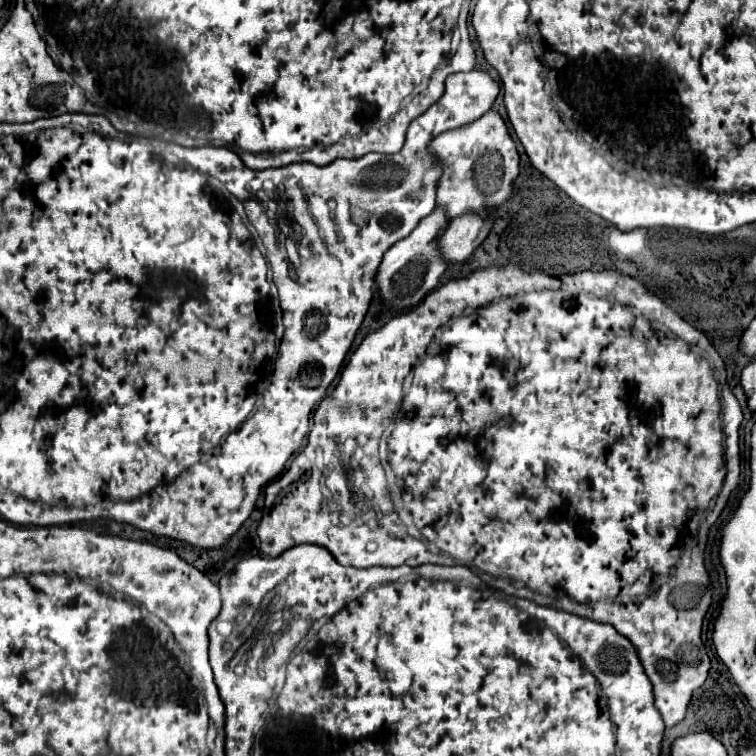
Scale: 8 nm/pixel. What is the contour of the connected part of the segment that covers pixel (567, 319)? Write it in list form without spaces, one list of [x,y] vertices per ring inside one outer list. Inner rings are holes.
[[[490,266],[490,268],[484,268],[484,270],[476,270],[476,272],[472,272],[472,274],[470,274],[470,276],[466,276],[466,278],[458,278],[458,280],[450,280],[450,282],[448,282],[448,284],[444,284],[444,286],[442,286],[442,288],[436,288],[436,290],[432,290],[432,292],[430,292],[430,294],[428,294],[428,296],[426,296],[426,298],[424,298],[424,300],[422,300],[422,302],[420,302],[420,304],[418,304],[418,306],[416,306],[416,308],[412,308],[412,310],[408,310],[408,312],[404,312],[404,314],[398,314],[398,316],[394,316],[394,318],[390,318],[390,320],[388,320],[388,322],[386,322],[386,324],[384,324],[384,328],[380,328],[380,330],[376,330],[376,332],[372,332],[372,334],[368,334],[368,336],[366,336],[366,338],[364,338],[364,340],[362,340],[362,344],[360,344],[360,346],[358,346],[358,350],[356,350],[356,352],[354,352],[354,354],[352,354],[352,358],[350,358],[350,362],[348,362],[348,364],[346,364],[346,366],[344,366],[344,370],[342,370],[342,374],[340,374],[340,380],[338,380],[338,384],[336,384],[336,388],[334,388],[334,390],[332,390],[332,394],[330,394],[330,396],[328,396],[328,398],[324,398],[324,400],[322,400],[322,402],[320,402],[320,404],[318,404],[318,408],[316,408],[316,412],[313,412],[313,428],[312,428],[312,432],[310,432],[310,433],[309,433],[309,435],[308,435],[308,443],[307,443],[307,444],[306,444],[306,448],[304,448],[304,450],[302,450],[302,452],[300,452],[300,454],[298,454],[298,456],[296,456],[296,458],[294,458],[294,460],[292,460],[292,464],[290,464],[290,468],[288,468],[288,470],[286,470],[286,472],[284,472],[284,474],[282,474],[282,476],[280,476],[280,480],[272,480],[272,482],[270,482],[270,484],[268,484],[268,486],[266,486],[266,490],[264,490],[264,494],[266,494],[266,506],[264,506],[264,516],[262,516],[262,522],[260,522],[260,528],[258,528],[258,538],[260,538],[260,542],[262,542],[262,546],[260,546],[260,548],[262,548],[262,554],[264,554],[264,556],[272,556],[272,558],[274,558],[274,556],[280,556],[280,554],[282,554],[282,552],[284,552],[284,550],[288,550],[288,548],[292,548],[292,546],[296,546],[296,544],[304,544],[304,542],[310,542],[310,544],[318,544],[318,546],[324,546],[324,548],[328,548],[328,550],[330,550],[330,552],[332,552],[332,554],[334,554],[334,558],[336,558],[336,560],[338,560],[338,562],[340,562],[340,564],[344,564],[344,566],[354,566],[354,568],[370,568],[370,566],[402,566],[402,564],[408,564],[408,566],[420,566],[420,564],[428,564],[428,562],[432,562],[432,564],[446,564],[446,566],[454,566],[454,564],[464,564],[464,566],[468,566],[468,568],[478,568],[478,570],[474,570],[474,572],[476,572],[476,574],[478,574],[478,576],[480,576],[480,578],[482,578],[482,580],[484,580],[484,582],[488,582],[488,584],[492,584],[492,586],[494,586],[494,588],[498,588],[498,590],[502,590],[502,592],[506,592],[506,594],[510,594],[510,596],[518,596],[518,598],[528,598],[528,600],[534,600],[534,602],[538,602],[538,604],[542,604],[542,606],[556,606],[556,608],[560,608],[560,610],[566,610],[566,612],[572,612],[572,614],[580,614],[580,616],[586,616],[586,618],[592,618],[592,620],[596,620],[596,622],[612,622],[612,624],[614,624],[614,628],[616,628],[616,630],[618,630],[618,632],[620,632],[620,634],[624,634],[624,636],[626,636],[626,638],[630,638],[630,642],[632,642],[632,644],[634,644],[634,646],[636,646],[636,650],[638,650],[638,656],[640,656],[640,660],[642,660],[642,666],[644,666],[644,670],[646,670],[646,676],[648,676],[648,678],[650,678],[650,682],[652,682],[652,686],[654,686],[654,706],[656,706],[656,708],[658,708],[658,712],[660,712],[660,714],[662,714],[662,718],[664,718],[664,724],[666,724],[666,726],[668,726],[668,728],[670,728],[670,726],[674,726],[674,724],[678,724],[678,722],[682,722],[682,720],[684,720],[684,716],[686,716],[686,708],[688,708],[688,702],[690,702],[690,698],[692,698],[692,694],[694,694],[694,690],[696,690],[696,688],[700,688],[700,686],[702,686],[702,684],[704,684],[704,680],[706,680],[706,676],[708,676],[708,668],[710,668],[710,658],[708,658],[708,654],[706,654],[706,650],[704,650],[704,646],[702,646],[702,640],[700,640],[700,634],[702,634],[702,620],[704,620],[704,616],[706,616],[706,610],[708,610],[708,606],[710,606],[710,604],[712,604],[712,588],[710,588],[710,578],[708,578],[708,574],[706,574],[706,567],[705,567],[705,551],[706,551],[706,544],[707,544],[707,541],[708,541],[708,539],[707,539],[707,537],[708,537],[708,533],[709,533],[709,530],[710,530],[710,528],[711,528],[711,526],[713,526],[713,525],[714,525],[714,524],[715,524],[715,522],[716,522],[716,521],[717,521],[717,520],[718,520],[718,518],[719,518],[719,516],[720,516],[720,514],[721,514],[721,513],[722,513],[722,511],[723,511],[723,510],[724,510],[724,508],[725,508],[725,507],[726,507],[726,505],[727,505],[727,502],[728,502],[728,499],[729,499],[729,496],[730,496],[730,495],[731,495],[731,493],[732,493],[732,492],[733,492],[733,491],[734,491],[734,490],[735,490],[735,489],[736,489],[736,488],[737,488],[737,487],[738,487],[738,486],[739,486],[739,482],[740,482],[740,478],[739,478],[739,476],[740,476],[740,472],[741,472],[741,468],[740,468],[740,465],[741,465],[741,451],[740,451],[740,447],[739,447],[739,429],[740,429],[740,422],[742,422],[742,410],[740,410],[740,406],[738,406],[738,400],[736,400],[736,398],[734,398],[734,394],[732,394],[732,392],[730,392],[730,388],[728,388],[728,384],[727,384],[727,380],[726,380],[726,369],[725,369],[725,365],[724,365],[724,362],[723,362],[723,360],[722,360],[722,358],[721,358],[721,357],[720,357],[720,355],[719,355],[719,354],[718,354],[718,353],[717,353],[717,352],[716,352],[716,350],[715,350],[715,348],[714,348],[714,347],[713,347],[713,345],[712,345],[712,344],[711,344],[711,342],[710,342],[710,341],[709,341],[709,340],[708,340],[708,338],[706,338],[706,336],[704,336],[704,333],[703,333],[703,332],[700,332],[700,331],[699,331],[699,330],[696,330],[696,329],[695,329],[695,328],[692,328],[692,326],[690,326],[690,324],[688,324],[688,322],[684,322],[684,320],[682,320],[682,318],[680,318],[680,316],[678,316],[678,314],[676,314],[676,312],[672,312],[672,310],[670,310],[670,308],[668,308],[668,306],[666,306],[666,304],[664,304],[664,302],[662,302],[662,300],[660,300],[660,298],[656,298],[656,296],[654,296],[654,294],[650,294],[650,292],[648,292],[648,290],[646,290],[646,288],[644,288],[644,286],[642,286],[642,284],[640,284],[640,282],[638,282],[638,280],[634,280],[634,278],[628,278],[628,276],[622,276],[622,274],[616,274],[616,272],[612,272],[612,270],[604,270],[604,272],[580,272],[580,274],[568,274],[568,276],[562,276],[562,278],[552,278],[552,276],[546,276],[546,274],[542,274],[542,272],[532,272],[532,274],[528,274],[528,272],[520,272],[520,268],[518,268],[518,266],[504,266],[504,268],[496,268],[496,266]],[[392,416],[394,416],[394,420],[396,420],[396,426],[394,426],[394,432],[392,432],[392,436],[390,436],[390,440],[388,440],[388,458],[390,458],[390,464],[392,464],[392,468],[394,468],[394,470],[396,470],[396,474],[398,474],[398,486],[400,486],[400,488],[402,488],[402,490],[404,490],[404,504],[406,504],[406,506],[408,506],[408,510],[410,510],[410,512],[412,512],[412,516],[414,516],[414,522],[416,522],[416,526],[418,526],[418,530],[420,530],[420,532],[422,532],[422,536],[424,536],[424,538],[426,538],[426,540],[428,540],[428,542],[430,542],[430,548],[420,548],[420,554],[416,554],[416,556],[412,556],[412,558],[406,558],[406,548],[404,548],[404,540],[402,540],[402,544],[400,544],[400,540],[392,540],[392,534],[388,534],[388,532],[384,532],[384,526],[388,526],[388,528],[392,528],[392,526],[396,526],[396,532],[398,532],[398,530],[404,530],[404,532],[406,532],[406,534],[408,534],[408,533],[407,533],[407,529],[406,529],[406,527],[405,527],[405,526],[404,526],[404,525],[403,525],[403,523],[402,523],[402,521],[401,521],[401,520],[400,520],[400,518],[399,518],[399,515],[398,515],[398,514],[397,514],[397,512],[396,512],[396,511],[395,511],[395,509],[394,509],[394,505],[393,505],[393,503],[392,503],[392,501],[391,501],[391,499],[390,499],[390,496],[389,496],[389,484],[388,484],[388,482],[387,482],[387,480],[386,480],[386,478],[385,478],[385,477],[386,477],[386,474],[385,474],[385,471],[384,471],[384,469],[383,469],[383,467],[382,467],[382,465],[380,465],[380,464],[379,464],[379,465],[378,465],[378,466],[377,466],[377,468],[376,468],[376,469],[373,469],[373,470],[371,470],[371,467],[370,467],[370,468],[365,468],[365,467],[364,467],[364,465],[359,465],[359,459],[358,459],[358,458],[357,458],[357,454],[358,454],[358,452],[363,452],[363,451],[364,451],[364,452],[365,452],[365,450],[367,450],[367,451],[375,451],[375,450],[376,450],[376,451],[378,451],[378,450],[377,450],[377,449],[379,449],[379,439],[380,439],[380,436],[381,436],[381,435],[382,435],[382,432],[384,432],[384,430],[386,430],[386,428],[388,428],[388,426],[390,426],[390,422],[392,422]],[[342,462],[344,462],[344,464],[346,464],[346,466],[348,466],[348,468],[350,468],[350,486],[352,486],[352,490],[354,490],[354,494],[358,494],[358,502],[364,502],[364,504],[362,504],[362,506],[366,506],[366,508],[374,508],[374,510],[378,510],[378,514],[380,514],[380,516],[382,516],[382,518],[380,518],[380,522],[382,522],[382,526],[380,526],[380,524],[378,524],[378,526],[376,526],[376,528],[370,528],[370,526],[366,526],[366,524],[356,524],[356,522],[354,522],[354,520],[356,520],[356,518],[358,518],[358,510],[356,510],[356,506],[354,506],[354,502],[352,502],[352,492],[350,492],[350,488],[348,488],[348,476],[346,476],[346,470],[344,470],[344,466],[342,466]],[[690,644],[692,644],[692,646],[698,646],[698,648],[686,648],[686,660],[684,660],[684,648],[680,648],[680,646],[690,646]]]

